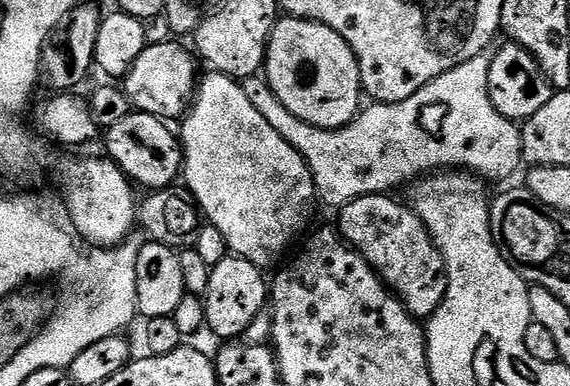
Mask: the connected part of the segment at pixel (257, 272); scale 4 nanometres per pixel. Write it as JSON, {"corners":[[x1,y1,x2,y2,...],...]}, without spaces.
{"corners":[[227,255,223,261,212,266,208,279,206,301,206,325,222,339,238,339,242,332,257,319,268,305,268,281,262,278,263,270,245,258]]}

